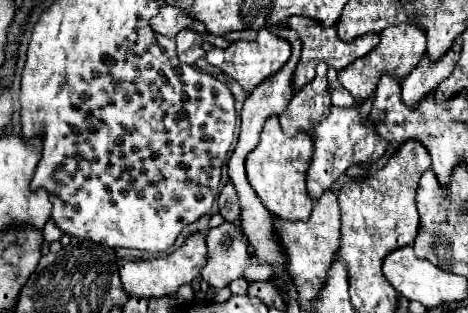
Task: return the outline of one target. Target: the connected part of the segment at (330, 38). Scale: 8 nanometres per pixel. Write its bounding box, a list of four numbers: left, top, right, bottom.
[285,16,379,90]

